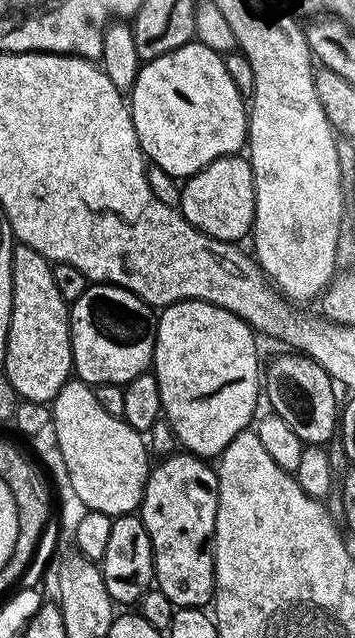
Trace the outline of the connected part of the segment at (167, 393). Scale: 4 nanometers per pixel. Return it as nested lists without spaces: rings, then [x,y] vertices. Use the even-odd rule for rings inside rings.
[[[179,301],[176,305],[166,306],[158,314],[157,324],[155,327],[155,356],[153,358],[153,372],[157,383],[161,387],[161,403],[163,404],[163,417],[165,421],[171,424],[171,429],[175,432],[175,437],[180,441],[182,448],[186,452],[193,453],[197,457],[204,459],[218,458],[219,454],[237,439],[252,424],[256,416],[255,404],[261,401],[261,365],[259,369],[259,349],[255,346],[256,334],[250,325],[246,325],[236,313],[225,311],[216,305],[210,305],[204,301]]]

